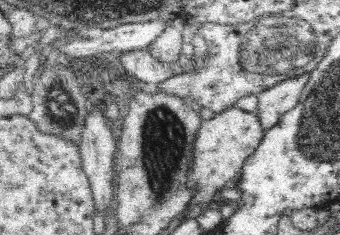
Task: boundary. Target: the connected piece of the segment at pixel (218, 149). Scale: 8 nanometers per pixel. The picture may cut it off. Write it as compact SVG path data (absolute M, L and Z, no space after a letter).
M229 106L211 120L204 120L195 138L195 160L193 172L189 176L189 185L197 189L197 194L190 203L191 210L205 205L205 202L213 198L215 190L225 186L235 174L240 174L244 162L255 152L265 136L266 129L257 111Z

